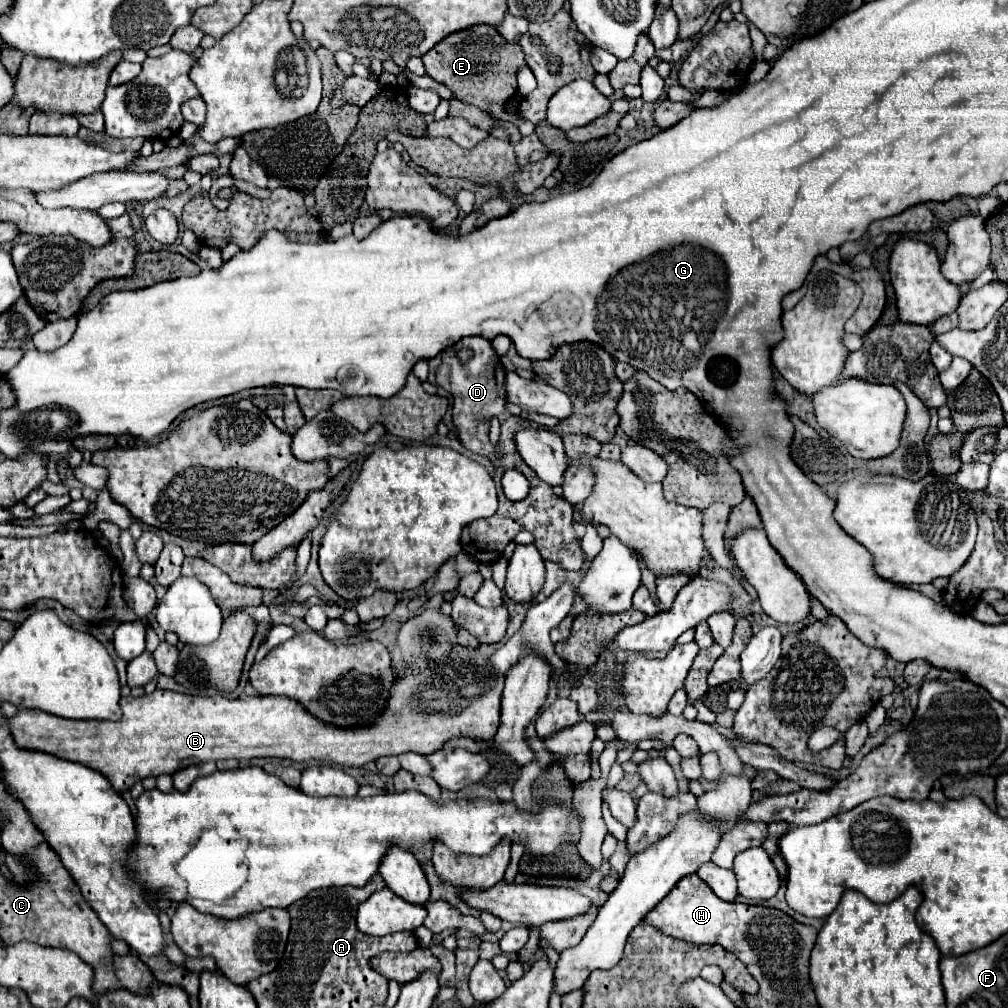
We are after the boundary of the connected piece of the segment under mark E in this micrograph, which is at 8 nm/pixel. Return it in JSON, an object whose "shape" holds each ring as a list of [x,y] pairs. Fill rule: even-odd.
{"shape":[[[476,24],[446,36],[422,56],[422,62],[426,66],[426,74],[436,82],[448,86],[454,92],[454,98],[478,106],[486,114],[490,114],[490,104],[504,108],[504,104],[516,94],[516,72],[518,68],[526,66],[522,48],[516,42],[504,40],[504,36],[500,36],[500,32],[490,24]]]}

